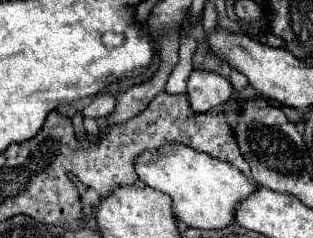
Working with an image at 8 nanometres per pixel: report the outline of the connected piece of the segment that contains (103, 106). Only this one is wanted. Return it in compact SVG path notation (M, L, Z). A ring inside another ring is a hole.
M102 94L98 98L94 98L90 102L90 106L84 108L84 116L90 116L90 118L102 118L106 116L108 112L112 112L116 108L116 102L118 102L118 96L116 94Z

